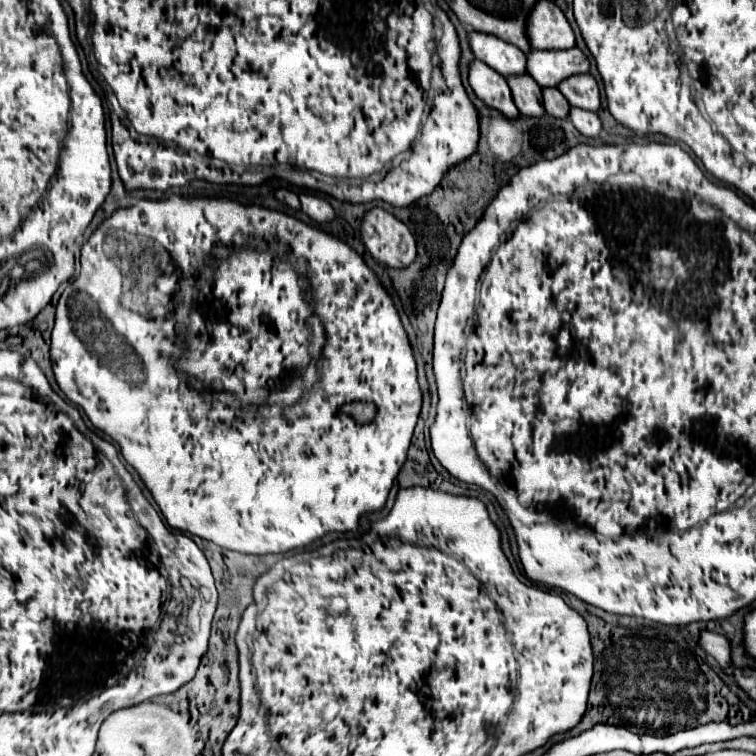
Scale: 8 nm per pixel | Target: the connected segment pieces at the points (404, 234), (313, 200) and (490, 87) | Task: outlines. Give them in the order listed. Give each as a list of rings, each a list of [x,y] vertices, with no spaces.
[[[381,207],[363,215],[361,239],[369,253],[389,267],[403,267],[415,259],[415,239],[403,221]]]
[[[301,193],[299,199],[301,199],[303,213],[307,213],[317,223],[325,223],[325,221],[331,221],[335,217],[333,207],[325,199],[321,199],[317,195],[311,195],[311,193]]]
[[[475,59],[469,65],[469,85],[471,85],[473,93],[487,107],[497,109],[497,111],[501,111],[503,115],[507,115],[511,119],[519,117],[519,111],[517,111],[517,107],[511,99],[511,91],[509,91],[509,85],[507,85],[505,77],[499,75],[489,65]]]

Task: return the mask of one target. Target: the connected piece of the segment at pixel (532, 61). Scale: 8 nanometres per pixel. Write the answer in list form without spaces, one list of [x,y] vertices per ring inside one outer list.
[[[577,47],[527,53],[527,73],[541,87],[555,87],[559,81],[575,73],[587,73],[587,71],[589,61]]]

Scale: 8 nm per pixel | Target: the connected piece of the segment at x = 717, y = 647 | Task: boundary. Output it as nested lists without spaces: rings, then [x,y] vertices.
[[[703,631],[699,643],[707,653],[711,653],[715,657],[717,663],[721,663],[721,667],[733,667],[733,663],[731,663],[731,643],[725,635]]]

